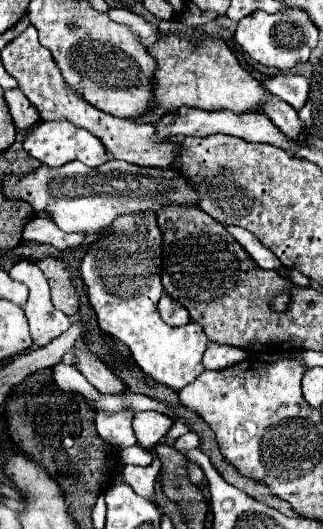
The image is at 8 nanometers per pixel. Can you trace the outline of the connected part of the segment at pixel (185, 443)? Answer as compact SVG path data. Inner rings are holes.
M189 432L176 439L174 448L184 453L189 449L199 448L200 441L202 441L202 439L200 439L200 435L198 435L198 433Z

